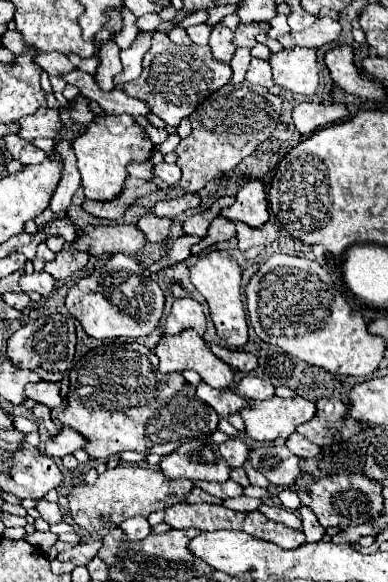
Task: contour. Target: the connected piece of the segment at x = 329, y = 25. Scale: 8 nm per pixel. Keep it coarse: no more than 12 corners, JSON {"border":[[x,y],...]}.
{"border":[[316,18],[304,32],[290,32],[278,42],[322,48],[338,40],[342,28],[332,18]]}

